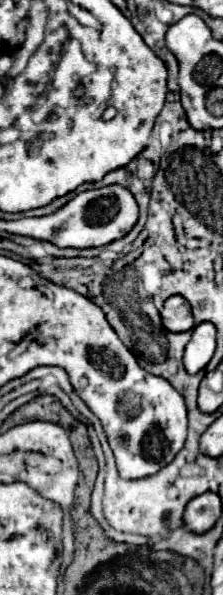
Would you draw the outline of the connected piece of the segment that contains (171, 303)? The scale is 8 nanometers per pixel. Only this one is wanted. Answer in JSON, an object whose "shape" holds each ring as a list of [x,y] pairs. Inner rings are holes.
{"shape":[[[179,294],[165,300],[165,308],[161,312],[161,318],[163,318],[163,326],[171,332],[187,332],[195,326],[191,306]]]}

